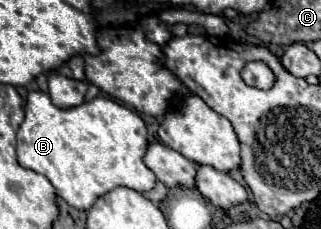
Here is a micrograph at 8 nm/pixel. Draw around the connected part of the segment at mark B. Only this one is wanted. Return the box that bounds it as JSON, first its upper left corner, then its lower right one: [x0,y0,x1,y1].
[16,92,156,210]

